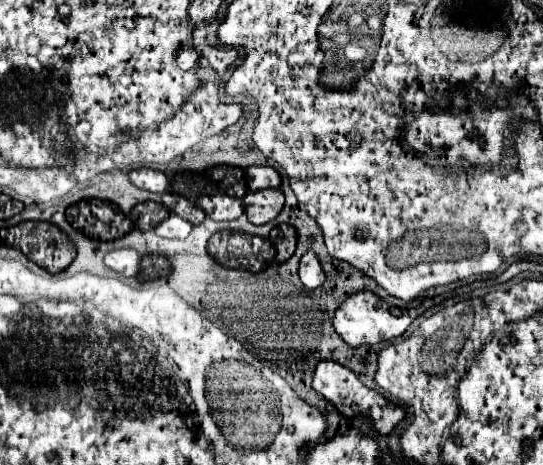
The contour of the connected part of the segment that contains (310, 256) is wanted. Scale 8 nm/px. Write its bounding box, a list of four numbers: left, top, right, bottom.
[299,250,325,290]

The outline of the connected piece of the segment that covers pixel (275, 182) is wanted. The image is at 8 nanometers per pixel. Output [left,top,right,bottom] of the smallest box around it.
[245,166,281,190]

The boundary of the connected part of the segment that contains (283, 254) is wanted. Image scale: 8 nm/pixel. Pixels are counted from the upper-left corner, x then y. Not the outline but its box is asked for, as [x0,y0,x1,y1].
[269,224,297,262]

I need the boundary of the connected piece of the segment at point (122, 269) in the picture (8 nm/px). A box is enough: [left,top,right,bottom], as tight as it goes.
[105,248,139,278]

